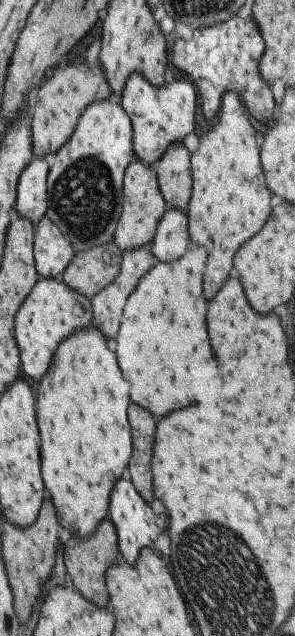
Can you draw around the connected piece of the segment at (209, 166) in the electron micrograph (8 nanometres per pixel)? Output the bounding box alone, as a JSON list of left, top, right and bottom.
[187,92,271,301]

